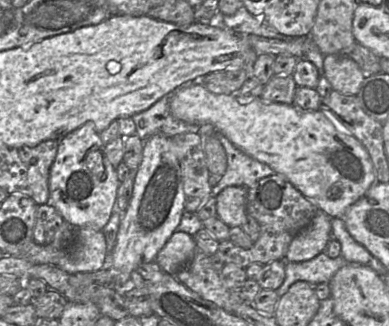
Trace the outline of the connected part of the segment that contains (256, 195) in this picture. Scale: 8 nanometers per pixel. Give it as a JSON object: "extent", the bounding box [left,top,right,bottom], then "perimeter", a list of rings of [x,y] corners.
{"extent":[219,174,320,268],"perimeter":[[[274,174],[258,180],[247,190],[247,214],[258,223],[260,235],[249,249],[241,248],[230,240],[219,241],[220,258],[246,268],[252,263],[265,265],[275,260],[284,260],[294,237],[305,228],[320,209],[304,197],[284,176]]]}

